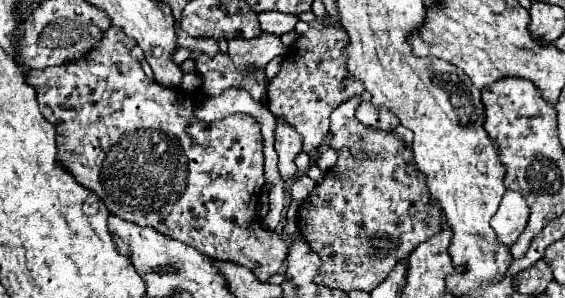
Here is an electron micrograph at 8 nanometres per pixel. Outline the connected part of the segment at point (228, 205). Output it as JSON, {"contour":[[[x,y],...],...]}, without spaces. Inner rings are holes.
{"contour":[[[108,29],[106,33],[102,33],[102,39],[98,41],[98,45],[94,45],[84,57],[80,57],[78,61],[66,63],[66,65],[58,65],[58,67],[50,67],[50,69],[42,69],[42,71],[34,71],[34,73],[26,73],[24,79],[30,87],[36,89],[36,99],[40,105],[40,111],[44,115],[44,119],[48,123],[52,123],[56,127],[56,155],[58,155],[58,163],[66,167],[66,171],[86,189],[98,193],[98,197],[104,201],[104,205],[108,207],[108,211],[116,217],[122,217],[124,221],[130,221],[134,225],[140,227],[152,227],[162,235],[168,235],[172,239],[178,239],[194,249],[198,249],[200,253],[208,255],[208,257],[218,257],[222,261],[234,261],[240,263],[244,267],[248,267],[252,273],[256,273],[258,281],[268,281],[268,277],[272,277],[274,273],[280,271],[282,263],[286,261],[286,253],[290,251],[290,239],[280,239],[278,233],[270,233],[262,227],[260,217],[258,217],[258,199],[260,199],[260,191],[264,185],[264,153],[262,153],[262,135],[260,135],[260,125],[254,121],[254,117],[242,115],[242,117],[224,117],[220,121],[212,121],[212,123],[204,123],[198,121],[192,111],[194,111],[194,95],[186,93],[182,89],[162,89],[162,85],[158,85],[156,81],[148,79],[140,67],[140,63],[136,59],[132,59],[130,49],[134,47],[134,41],[130,41],[128,37],[122,37],[122,33],[118,33],[118,29]]]}

